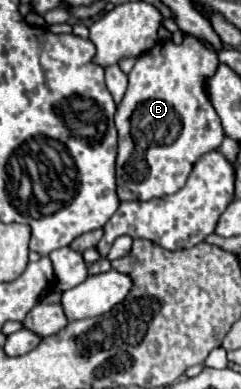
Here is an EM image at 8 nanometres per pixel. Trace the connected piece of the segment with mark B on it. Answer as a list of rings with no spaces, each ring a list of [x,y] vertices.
[[[185,34],[183,36],[183,42],[181,44],[175,44],[173,40],[165,40],[165,42],[157,42],[149,52],[141,54],[133,66],[133,70],[129,72],[129,88],[127,88],[127,94],[123,98],[123,102],[117,106],[117,114],[115,114],[115,124],[117,124],[117,132],[119,132],[119,152],[117,152],[117,194],[119,194],[119,200],[151,200],[151,198],[159,198],[159,196],[167,196],[167,194],[175,194],[177,190],[183,188],[183,184],[187,182],[195,162],[211,152],[211,150],[217,150],[225,138],[223,134],[223,128],[221,128],[221,120],[209,100],[209,94],[207,94],[207,80],[215,76],[217,72],[217,66],[219,66],[219,58],[215,54],[215,50],[209,50],[203,42],[199,42],[197,38]]]

